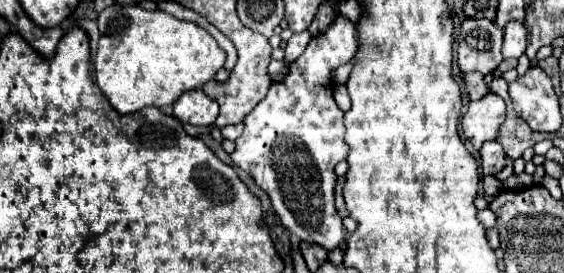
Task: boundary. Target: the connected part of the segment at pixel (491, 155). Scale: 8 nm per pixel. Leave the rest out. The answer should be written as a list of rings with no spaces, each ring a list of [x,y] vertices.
[[[487,142],[487,144],[483,144],[479,154],[481,154],[483,174],[497,174],[497,172],[503,170],[503,166],[505,166],[505,152],[503,152],[501,144]]]

